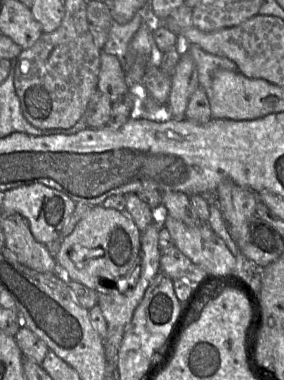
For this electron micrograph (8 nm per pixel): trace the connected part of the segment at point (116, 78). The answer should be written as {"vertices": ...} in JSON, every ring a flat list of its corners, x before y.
{"vertices":[[103,50,100,54,97,90,108,96,111,103,129,92,123,64,118,57,107,54]]}

